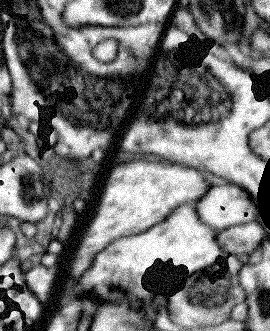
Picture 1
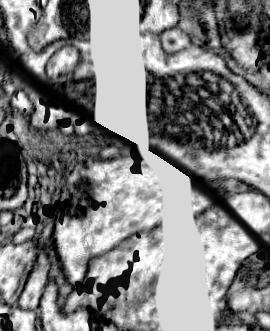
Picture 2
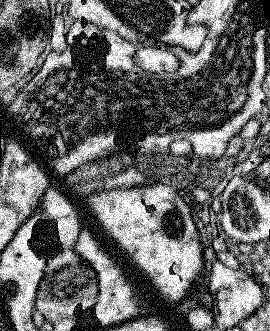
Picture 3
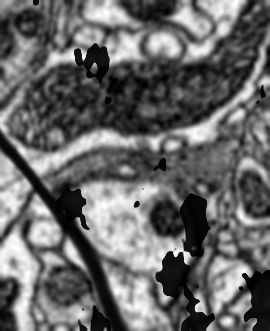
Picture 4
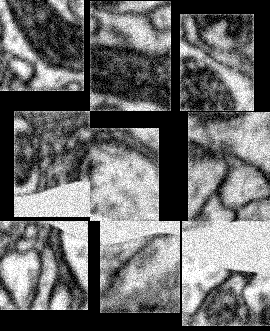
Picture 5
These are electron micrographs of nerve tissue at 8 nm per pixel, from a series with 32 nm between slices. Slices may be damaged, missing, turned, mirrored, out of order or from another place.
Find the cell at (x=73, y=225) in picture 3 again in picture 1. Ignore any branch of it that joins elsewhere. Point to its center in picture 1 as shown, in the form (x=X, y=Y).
(x=241, y=240)

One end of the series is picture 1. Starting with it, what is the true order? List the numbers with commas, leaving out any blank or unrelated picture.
1, 5, 2, 4, 3

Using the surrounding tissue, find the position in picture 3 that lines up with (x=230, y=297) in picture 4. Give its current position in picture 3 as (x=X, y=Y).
(x=239, y=312)

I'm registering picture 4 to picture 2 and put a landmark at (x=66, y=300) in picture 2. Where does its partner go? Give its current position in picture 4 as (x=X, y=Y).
(x=167, y=319)

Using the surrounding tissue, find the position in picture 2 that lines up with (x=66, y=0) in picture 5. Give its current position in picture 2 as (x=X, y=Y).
(x=43, y=63)

